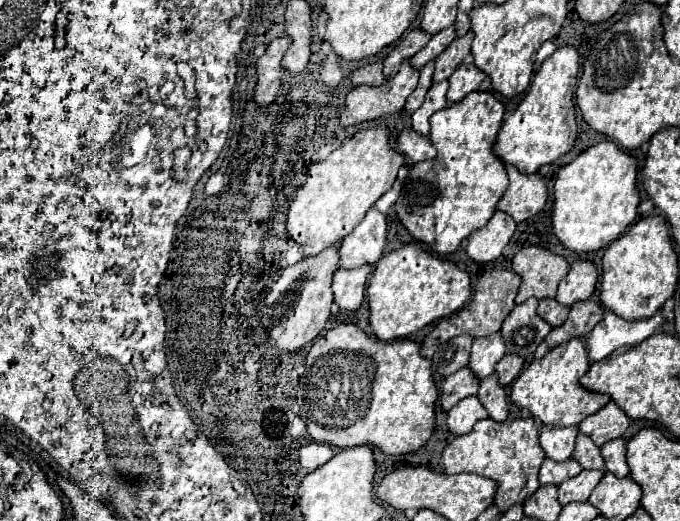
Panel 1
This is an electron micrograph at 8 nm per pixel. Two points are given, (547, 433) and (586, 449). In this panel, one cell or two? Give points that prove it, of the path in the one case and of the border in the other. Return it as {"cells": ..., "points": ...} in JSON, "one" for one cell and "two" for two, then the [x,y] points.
{"cells":"two","points":[[572,457],[576,445],[576,438],[579,432]]}

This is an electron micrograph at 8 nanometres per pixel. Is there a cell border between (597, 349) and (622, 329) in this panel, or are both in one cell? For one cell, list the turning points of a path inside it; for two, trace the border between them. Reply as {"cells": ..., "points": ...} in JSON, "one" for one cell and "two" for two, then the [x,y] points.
{"cells":"one","points":[[609,336]]}

